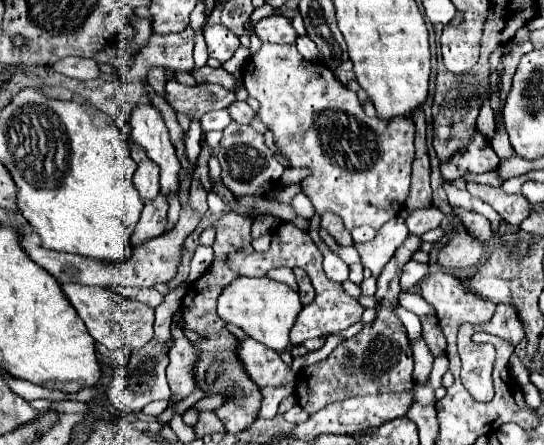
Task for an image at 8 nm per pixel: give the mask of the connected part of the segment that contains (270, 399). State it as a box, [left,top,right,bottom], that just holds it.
[260,382,294,418]

